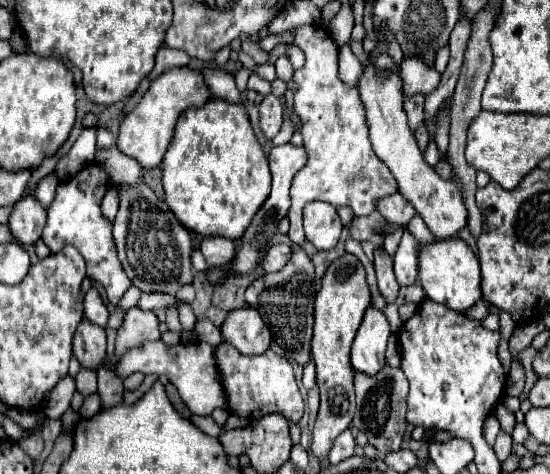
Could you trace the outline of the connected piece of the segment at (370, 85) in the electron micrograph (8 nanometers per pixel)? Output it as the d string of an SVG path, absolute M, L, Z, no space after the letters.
M369 64L367 70L363 70L361 86L359 86L361 102L365 104L365 114L369 120L369 134L371 144L377 152L377 156L385 162L385 166L393 172L399 192L415 206L417 214L425 220L429 230L435 238L451 238L455 236L465 224L467 224L467 208L461 200L459 190L451 180L443 180L433 166L429 166L415 142L413 132L407 124L407 114L403 110L403 92L401 92L401 78L391 68L391 76L385 82L377 82L375 78L375 66Z

